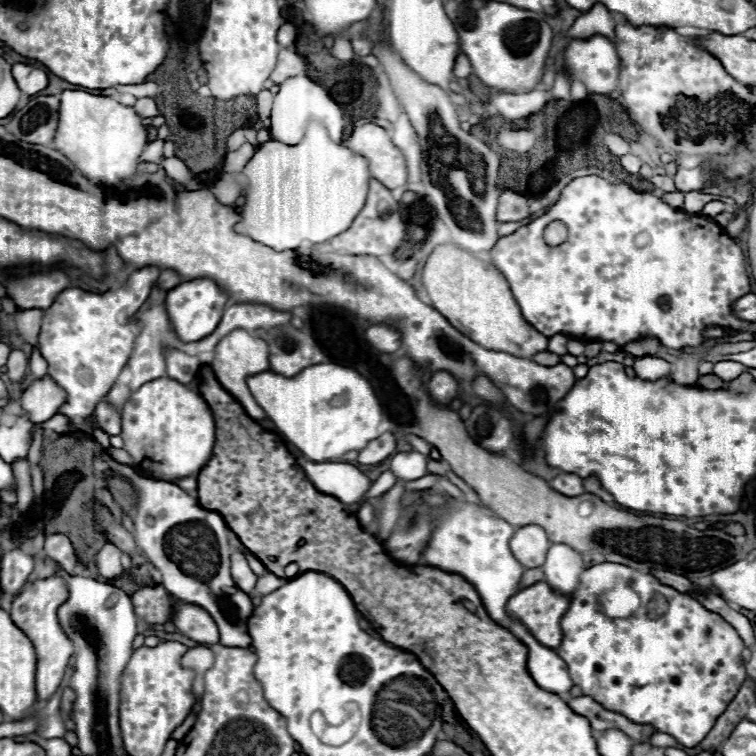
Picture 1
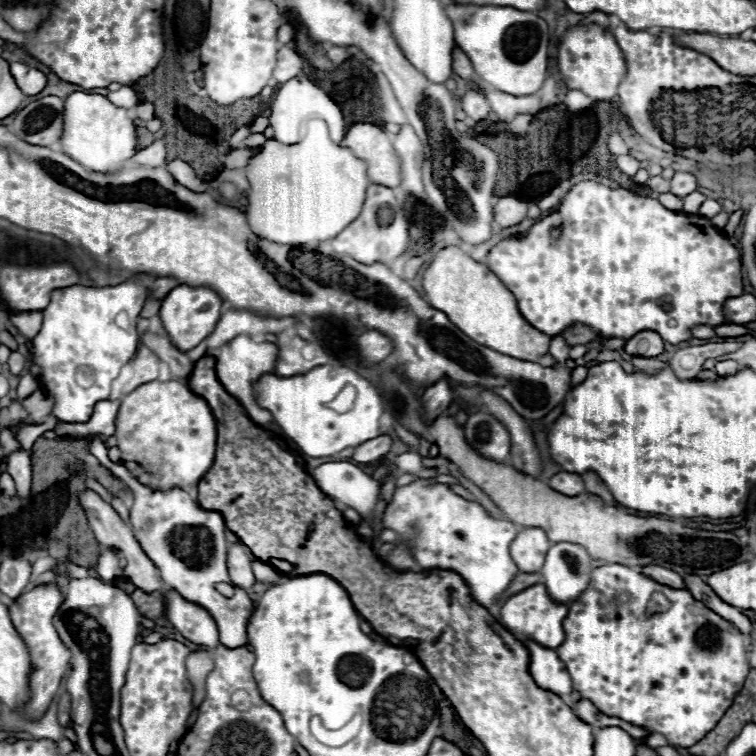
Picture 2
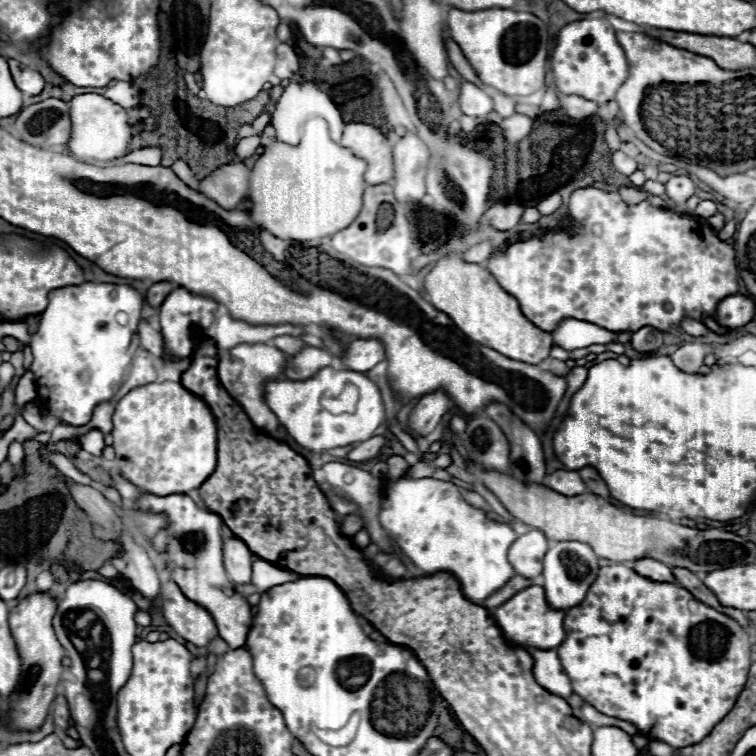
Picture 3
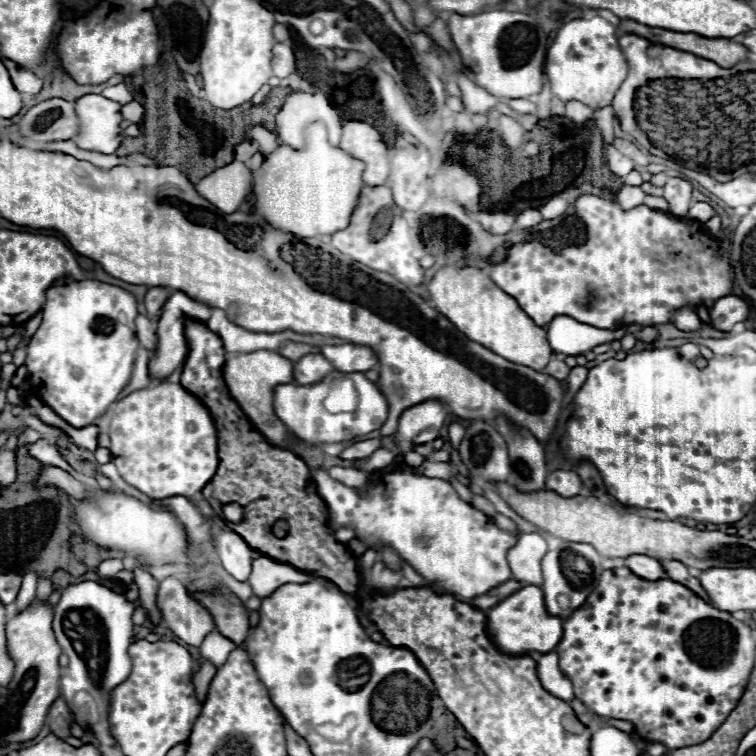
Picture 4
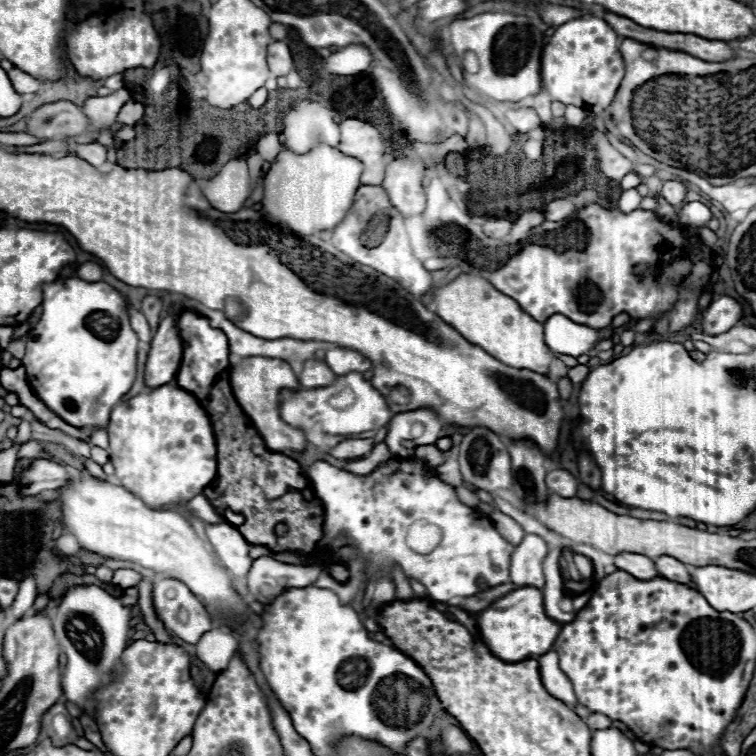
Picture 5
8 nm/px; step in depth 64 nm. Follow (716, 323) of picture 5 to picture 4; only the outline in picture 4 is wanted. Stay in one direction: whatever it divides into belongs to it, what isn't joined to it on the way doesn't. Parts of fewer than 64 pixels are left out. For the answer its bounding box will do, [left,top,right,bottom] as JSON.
[710,296,750,332]

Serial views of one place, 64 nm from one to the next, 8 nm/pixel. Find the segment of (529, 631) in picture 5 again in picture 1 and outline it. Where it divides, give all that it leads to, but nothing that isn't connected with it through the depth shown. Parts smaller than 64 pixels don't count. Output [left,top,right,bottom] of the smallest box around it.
[508,582,568,648]

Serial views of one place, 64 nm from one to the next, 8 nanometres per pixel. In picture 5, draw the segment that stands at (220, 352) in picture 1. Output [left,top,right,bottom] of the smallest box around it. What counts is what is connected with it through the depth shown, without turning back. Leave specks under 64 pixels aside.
[230,356,306,452]

